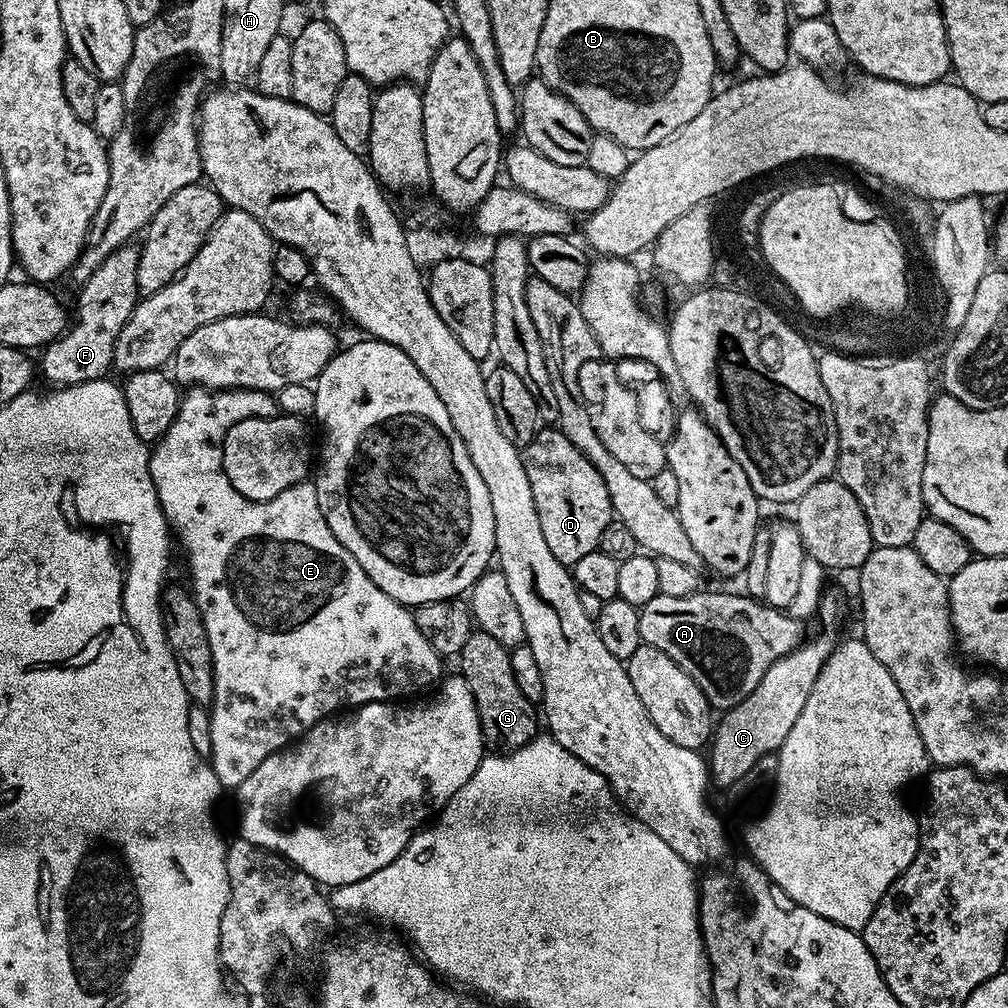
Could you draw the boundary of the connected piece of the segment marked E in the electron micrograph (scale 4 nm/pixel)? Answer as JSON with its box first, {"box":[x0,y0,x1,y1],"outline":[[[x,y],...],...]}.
{"box":[148,387,445,790],"outline":[[[189,387],[181,395],[180,409],[176,417],[170,422],[166,434],[156,441],[148,458],[150,478],[158,494],[160,511],[168,519],[169,529],[174,533],[175,539],[176,536],[180,539],[180,544],[184,547],[185,554],[188,555],[188,572],[192,575],[190,591],[202,614],[202,622],[206,626],[206,638],[210,642],[210,658],[212,659],[212,702],[210,705],[212,755],[210,763],[221,789],[224,790],[234,790],[239,784],[246,782],[246,778],[250,778],[250,774],[254,774],[254,770],[258,770],[258,766],[270,754],[299,740],[319,720],[327,720],[341,710],[355,710],[361,704],[383,704],[396,702],[401,698],[415,697],[412,696],[415,692],[428,687],[431,689],[445,675],[445,661],[436,653],[434,646],[426,642],[426,634],[418,630],[412,612],[394,598],[390,598],[390,594],[382,594],[382,590],[378,590],[378,586],[374,586],[374,582],[366,578],[366,570],[362,570],[362,566],[354,562],[354,554],[350,554],[350,550],[346,550],[346,546],[342,546],[338,538],[334,538],[318,506],[315,483],[295,484],[290,486],[290,490],[282,490],[278,498],[270,498],[266,502],[242,498],[242,494],[238,494],[238,490],[230,486],[230,478],[226,478],[226,470],[222,462],[222,442],[226,438],[226,430],[230,430],[230,426],[234,426],[239,420],[245,420],[251,416],[277,415],[276,400],[277,397],[273,393],[249,388],[213,390]]]}

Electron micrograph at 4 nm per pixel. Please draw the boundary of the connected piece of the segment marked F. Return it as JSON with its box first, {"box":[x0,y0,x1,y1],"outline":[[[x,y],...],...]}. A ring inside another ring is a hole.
{"box":[38,243,140,386],"outline":[[[135,243],[123,244],[116,248],[90,274],[90,278],[83,281],[80,297],[76,300],[76,316],[69,323],[67,329],[53,344],[43,349],[44,357],[38,360],[38,372],[45,376],[52,383],[52,386],[63,386],[66,384],[81,384],[91,380],[105,379],[113,371],[112,359],[114,358],[114,346],[118,342],[118,334],[122,334],[122,326],[130,318],[130,314],[138,303],[138,258],[140,257],[139,247]]]}

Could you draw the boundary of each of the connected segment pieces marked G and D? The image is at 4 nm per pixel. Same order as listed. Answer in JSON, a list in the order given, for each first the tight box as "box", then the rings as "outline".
[{"box":[458,630,538,754],"outline":[[[474,630],[470,634],[470,638],[466,638],[466,646],[462,646],[458,657],[459,675],[464,677],[466,686],[470,686],[470,694],[474,694],[485,745],[500,754],[525,748],[538,735],[538,728],[536,728],[536,720],[538,724],[537,709],[526,698],[526,694],[522,694],[522,690],[518,690],[518,682],[514,682],[514,670],[510,666],[511,657],[511,651],[504,648],[502,642],[490,638],[490,634],[479,630]]]},{"box":[522,427,614,566],"outline":[[[541,427],[536,437],[523,445],[522,455],[526,466],[526,478],[530,478],[530,490],[534,494],[534,506],[538,510],[538,522],[542,522],[542,535],[554,558],[565,566],[578,562],[586,554],[597,551],[602,538],[602,530],[614,518],[610,493],[606,491],[606,482],[602,482],[602,474],[566,438],[559,427]]]}]

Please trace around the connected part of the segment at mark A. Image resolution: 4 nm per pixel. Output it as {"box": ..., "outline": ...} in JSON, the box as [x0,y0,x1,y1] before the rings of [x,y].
{"box":[638,590,806,710],"outline":[[[701,590],[686,598],[666,598],[655,596],[640,607],[638,630],[643,643],[654,646],[654,650],[662,650],[666,658],[674,658],[694,682],[698,682],[698,690],[706,694],[709,704],[716,710],[727,710],[738,706],[758,682],[762,682],[762,674],[774,666],[780,658],[795,651],[806,639],[805,621],[796,620],[787,611],[771,608],[747,594],[735,596],[732,592],[707,592]]]}

